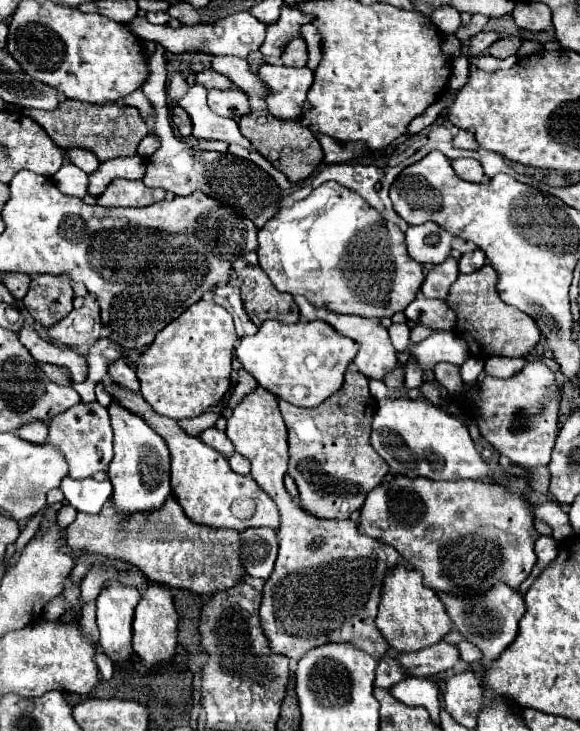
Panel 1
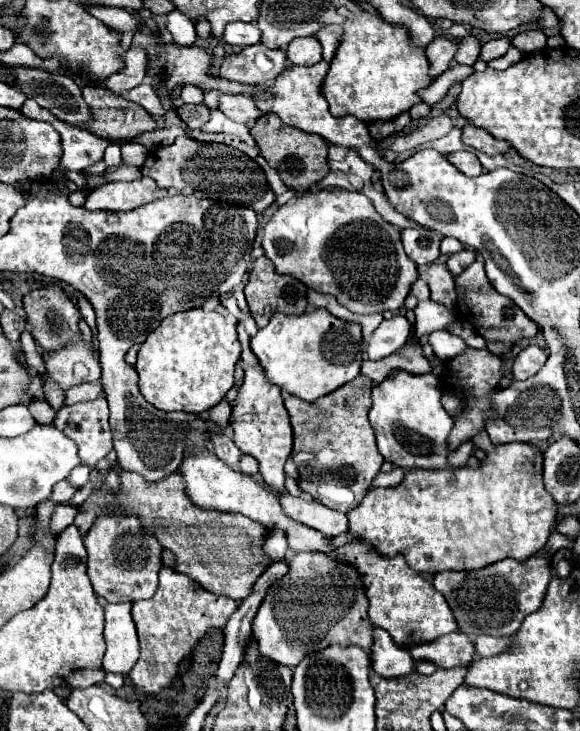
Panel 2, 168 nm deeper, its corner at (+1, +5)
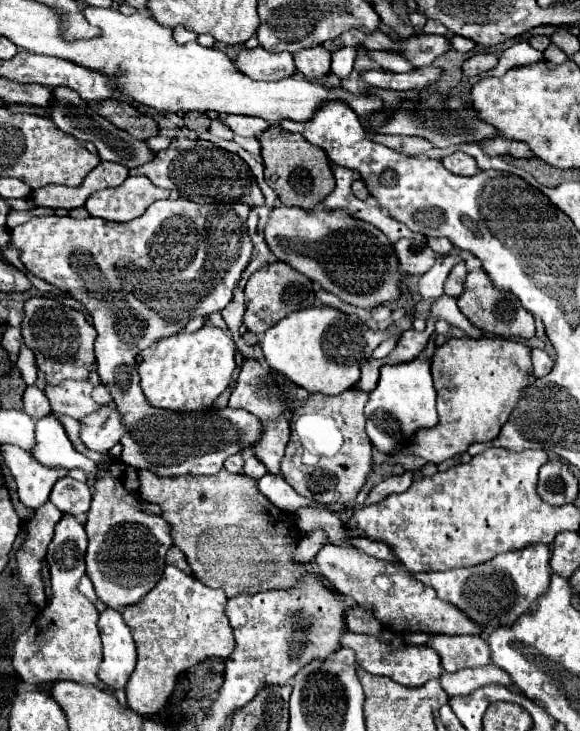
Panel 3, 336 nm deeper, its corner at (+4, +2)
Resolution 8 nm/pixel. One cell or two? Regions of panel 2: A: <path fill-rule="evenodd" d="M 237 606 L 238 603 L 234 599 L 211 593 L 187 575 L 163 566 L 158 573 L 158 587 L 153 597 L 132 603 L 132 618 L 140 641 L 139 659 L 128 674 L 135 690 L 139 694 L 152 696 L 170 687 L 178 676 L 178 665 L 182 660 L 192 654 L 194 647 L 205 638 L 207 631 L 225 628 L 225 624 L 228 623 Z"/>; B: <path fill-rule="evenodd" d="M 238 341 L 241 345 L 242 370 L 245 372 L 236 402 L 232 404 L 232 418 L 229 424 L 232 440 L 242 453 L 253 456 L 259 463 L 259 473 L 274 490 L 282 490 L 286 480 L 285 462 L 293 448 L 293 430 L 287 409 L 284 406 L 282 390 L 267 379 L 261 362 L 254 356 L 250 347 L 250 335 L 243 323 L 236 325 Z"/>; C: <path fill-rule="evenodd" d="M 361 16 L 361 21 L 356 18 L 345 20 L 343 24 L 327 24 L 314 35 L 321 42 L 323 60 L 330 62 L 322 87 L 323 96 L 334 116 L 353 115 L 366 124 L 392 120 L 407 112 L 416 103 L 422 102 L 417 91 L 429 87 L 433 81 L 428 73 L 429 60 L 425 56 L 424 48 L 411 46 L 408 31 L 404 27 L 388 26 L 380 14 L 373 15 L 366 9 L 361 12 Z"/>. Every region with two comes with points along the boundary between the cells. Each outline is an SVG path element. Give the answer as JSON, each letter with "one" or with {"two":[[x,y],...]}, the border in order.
{"A":"one","B":"one","C":{"two":[[342,24],[343,35],[330,61]]}}

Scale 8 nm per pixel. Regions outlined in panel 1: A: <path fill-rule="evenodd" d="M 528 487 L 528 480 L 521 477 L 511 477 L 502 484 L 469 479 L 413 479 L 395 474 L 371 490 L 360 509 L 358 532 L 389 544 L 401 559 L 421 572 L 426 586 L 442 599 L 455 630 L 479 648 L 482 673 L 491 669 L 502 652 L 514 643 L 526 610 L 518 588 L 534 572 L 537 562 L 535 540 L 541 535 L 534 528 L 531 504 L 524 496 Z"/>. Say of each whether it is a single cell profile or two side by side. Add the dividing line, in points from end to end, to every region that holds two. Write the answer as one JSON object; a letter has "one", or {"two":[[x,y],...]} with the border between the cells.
{"A":{"two":[[517,591],[504,583],[498,582],[483,594],[457,596],[441,593],[439,595]]}}

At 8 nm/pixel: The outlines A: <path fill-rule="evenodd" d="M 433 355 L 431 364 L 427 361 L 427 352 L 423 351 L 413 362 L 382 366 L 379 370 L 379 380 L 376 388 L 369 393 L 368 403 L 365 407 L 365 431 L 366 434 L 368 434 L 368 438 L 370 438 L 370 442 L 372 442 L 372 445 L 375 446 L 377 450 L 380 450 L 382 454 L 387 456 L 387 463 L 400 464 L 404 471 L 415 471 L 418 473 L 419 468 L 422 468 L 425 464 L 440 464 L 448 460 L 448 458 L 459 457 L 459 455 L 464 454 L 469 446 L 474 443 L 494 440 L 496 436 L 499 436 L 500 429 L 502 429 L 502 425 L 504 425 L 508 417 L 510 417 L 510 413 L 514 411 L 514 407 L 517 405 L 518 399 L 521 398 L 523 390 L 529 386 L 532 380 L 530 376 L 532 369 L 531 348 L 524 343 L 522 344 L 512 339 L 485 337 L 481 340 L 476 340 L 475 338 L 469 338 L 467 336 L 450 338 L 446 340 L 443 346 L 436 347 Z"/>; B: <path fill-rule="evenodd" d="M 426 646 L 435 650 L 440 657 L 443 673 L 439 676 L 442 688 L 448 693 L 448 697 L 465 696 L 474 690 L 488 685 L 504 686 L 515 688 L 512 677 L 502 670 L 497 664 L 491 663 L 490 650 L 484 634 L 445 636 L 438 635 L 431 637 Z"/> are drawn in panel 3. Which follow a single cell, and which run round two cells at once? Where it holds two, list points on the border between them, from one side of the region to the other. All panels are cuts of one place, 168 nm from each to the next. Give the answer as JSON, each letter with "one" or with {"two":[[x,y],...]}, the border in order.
{"A":{"two":[[431,364],[439,420],[431,427],[418,429],[407,448],[387,456]]},"B":{"two":[[490,663],[450,672],[443,671]]}}

